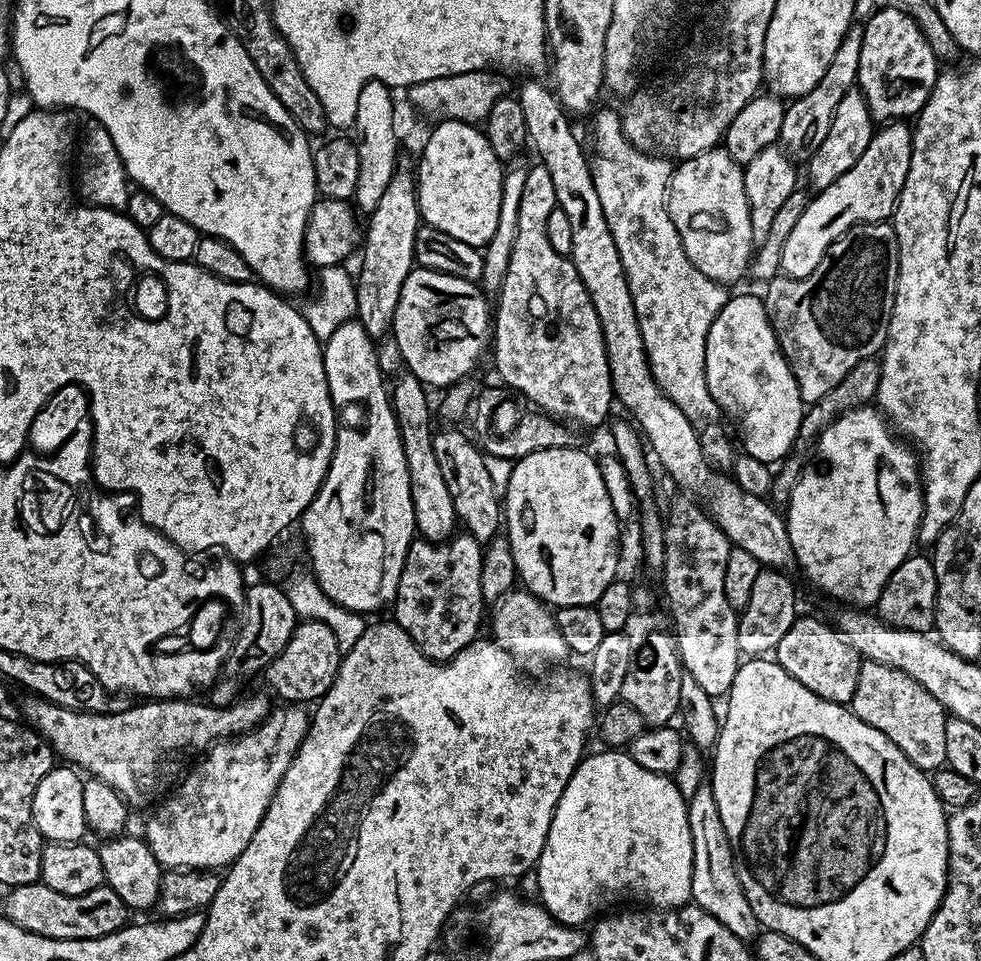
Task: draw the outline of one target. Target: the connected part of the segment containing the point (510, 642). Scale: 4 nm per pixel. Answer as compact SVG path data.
M513 590L491 605L490 616L491 612L491 639L495 640L498 646L502 646L502 650L512 655L517 669L525 673L536 672L539 668L548 670L553 666L563 665L560 663L566 658L569 659L566 641L562 639L562 634L558 634L555 615L540 597L533 596L527 590Z

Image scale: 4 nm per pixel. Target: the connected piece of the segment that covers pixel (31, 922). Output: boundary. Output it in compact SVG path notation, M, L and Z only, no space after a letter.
M42 882L8 888L4 896L3 919L11 924L22 926L33 932L55 940L93 940L106 934L114 934L125 927L130 920L130 910L114 894L110 887L95 888L90 894L58 894L58 890L50 890Z

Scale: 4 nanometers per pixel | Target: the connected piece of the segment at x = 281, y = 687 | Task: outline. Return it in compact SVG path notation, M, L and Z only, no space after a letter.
M305 620L297 623L290 642L270 662L266 669L268 684L281 696L281 701L292 706L308 706L319 702L334 686L334 678L340 669L342 653L333 630L320 621Z

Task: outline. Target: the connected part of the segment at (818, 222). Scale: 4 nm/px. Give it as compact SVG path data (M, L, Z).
M888 122L877 127L872 134L870 146L830 186L819 189L809 199L806 210L802 210L802 218L794 226L790 238L786 238L786 246L782 250L780 271L785 276L801 280L806 278L822 262L826 250L840 237L847 228L855 224L878 224L887 221L896 210L902 186L906 182L906 174L910 170L912 157L912 128L904 122Z

